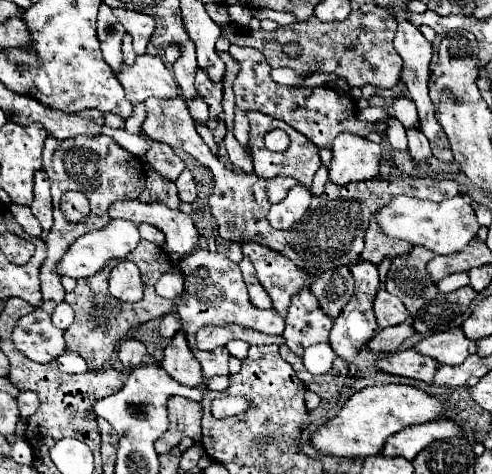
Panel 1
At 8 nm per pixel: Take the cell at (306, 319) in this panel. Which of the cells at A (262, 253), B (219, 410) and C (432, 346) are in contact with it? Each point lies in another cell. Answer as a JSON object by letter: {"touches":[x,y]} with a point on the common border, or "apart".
{"A":{"touches":[292,296]},"B":"apart","C":"apart"}

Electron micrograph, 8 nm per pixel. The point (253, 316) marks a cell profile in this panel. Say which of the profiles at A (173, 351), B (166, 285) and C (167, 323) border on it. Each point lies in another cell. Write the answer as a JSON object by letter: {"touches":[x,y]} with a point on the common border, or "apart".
{"A":{"touches":[193,354]},"B":{"touches":[183,280]},"C":{"touches":[179,319]}}

